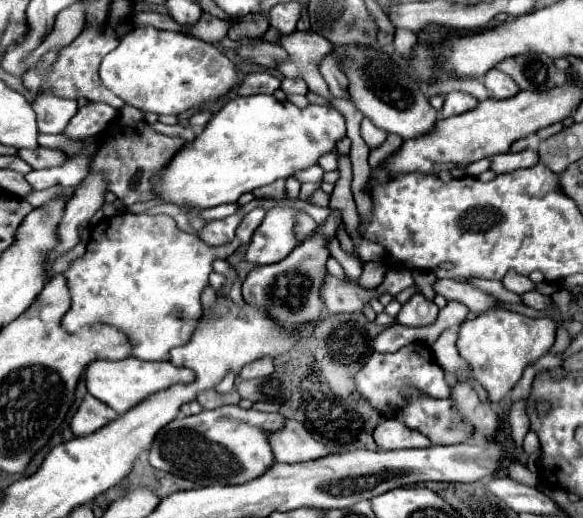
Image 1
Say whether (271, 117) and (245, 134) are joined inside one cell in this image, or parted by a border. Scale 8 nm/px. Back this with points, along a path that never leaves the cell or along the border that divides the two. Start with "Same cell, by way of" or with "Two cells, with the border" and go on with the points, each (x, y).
Same cell, by way of (256, 119)

